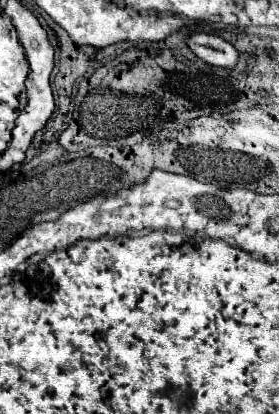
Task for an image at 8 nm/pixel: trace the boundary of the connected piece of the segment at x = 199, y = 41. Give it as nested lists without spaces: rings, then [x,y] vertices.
[[[192,33],[188,39],[190,49],[208,65],[234,69],[238,65],[240,53],[222,37],[208,35],[208,33]]]

